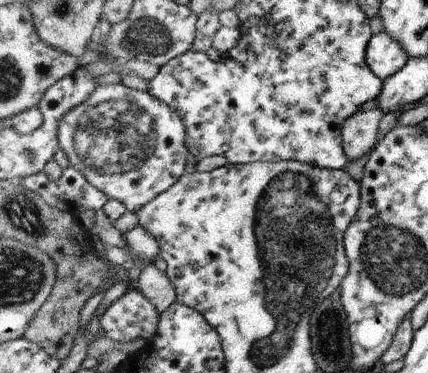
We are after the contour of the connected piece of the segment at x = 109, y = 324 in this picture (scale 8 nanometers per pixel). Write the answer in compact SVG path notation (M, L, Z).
M129 281L127 291L100 317L101 331L121 344L141 338L151 342L160 327L155 305L141 293L138 281Z

